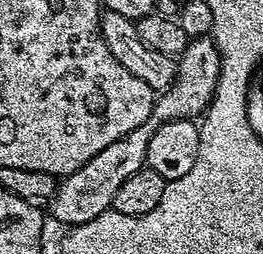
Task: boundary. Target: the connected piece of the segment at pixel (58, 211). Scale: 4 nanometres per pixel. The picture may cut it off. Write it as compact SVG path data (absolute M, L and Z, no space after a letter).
M211 37L191 39L176 63L174 84L153 101L152 115L141 126L134 128L134 132L122 136L122 140L114 140L110 148L102 148L94 160L82 164L80 170L75 170L59 183L50 203L53 220L61 222L64 228L71 228L86 224L112 209L118 188L122 188L122 184L130 180L134 172L145 169L148 161L146 148L150 148L150 140L158 128L167 122L199 119L212 105L219 79L220 52L215 41Z

